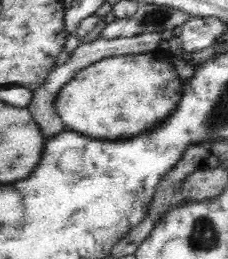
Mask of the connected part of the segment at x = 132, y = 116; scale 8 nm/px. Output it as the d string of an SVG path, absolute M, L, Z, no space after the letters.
M157 47L143 54L109 56L89 64L61 87L54 105L66 130L95 139L128 139L151 132L171 116L183 96L182 84L171 54Z

